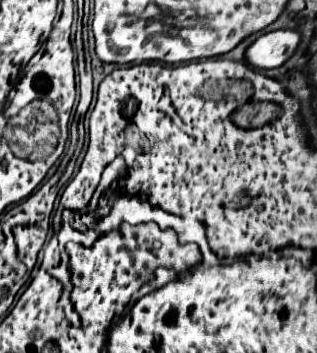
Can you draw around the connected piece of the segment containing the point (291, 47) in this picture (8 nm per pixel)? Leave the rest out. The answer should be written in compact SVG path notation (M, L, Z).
M298 30L268 32L246 50L246 62L254 68L278 68L294 56L300 40Z

